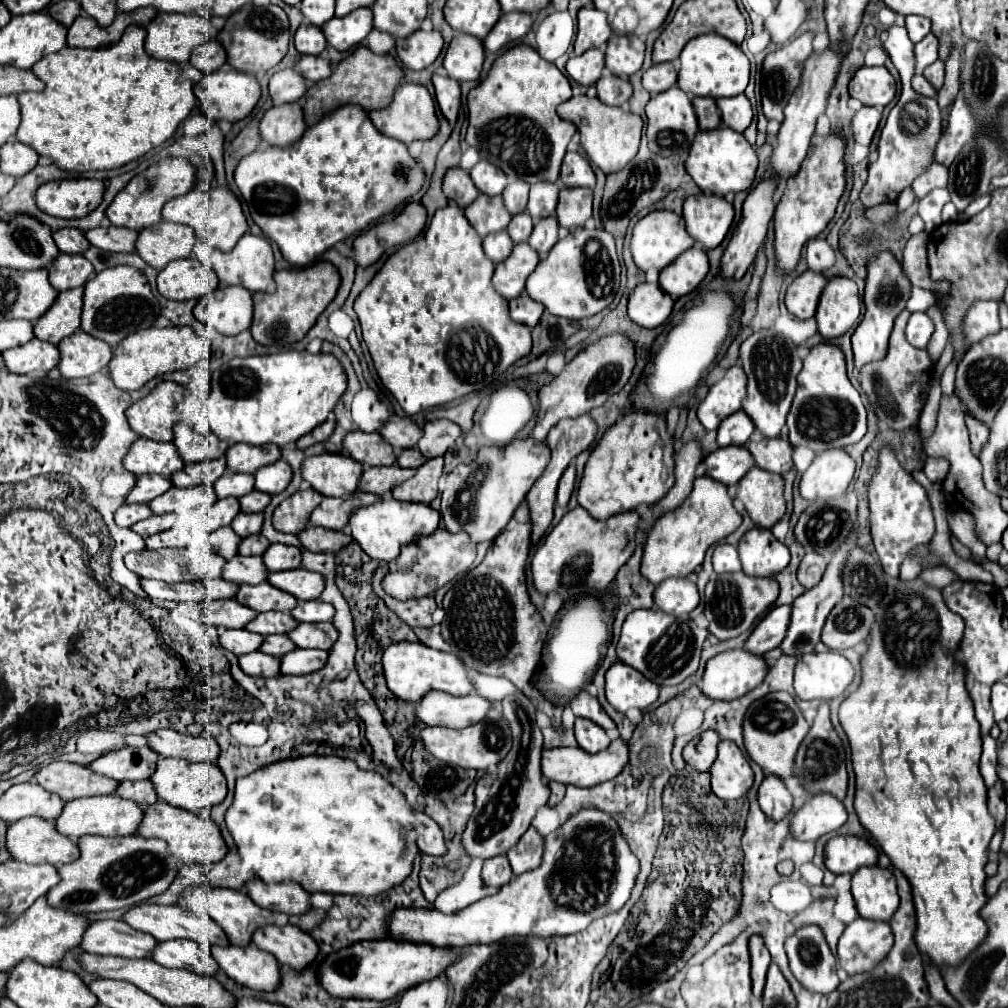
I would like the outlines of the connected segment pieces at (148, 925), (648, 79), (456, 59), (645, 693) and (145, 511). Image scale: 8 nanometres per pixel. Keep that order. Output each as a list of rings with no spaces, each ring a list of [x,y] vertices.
[[[139,904],[129,908],[123,914],[123,922],[127,922],[129,926],[133,926],[135,930],[147,932],[151,934],[155,940],[171,940],[171,938],[187,938],[187,940],[195,940],[195,942],[207,942],[207,944],[223,944],[227,946],[229,940],[225,936],[225,932],[219,928],[219,924],[215,924],[215,920],[211,920],[211,916],[197,916],[189,910],[183,910],[177,904],[171,906],[161,906],[161,904]]]
[[[673,62],[653,64],[647,72],[643,72],[643,88],[653,96],[669,90],[675,84],[677,84],[677,68]]]
[[[453,36],[443,58],[443,68],[449,78],[457,82],[471,82],[479,80],[483,60],[485,50],[481,40],[471,40],[471,36]]]
[[[615,662],[605,674],[605,692],[609,704],[625,714],[629,708],[647,710],[659,698],[659,686],[639,676],[631,666]]]
[[[123,504],[117,512],[115,512],[115,522],[123,528],[133,526],[139,520],[149,518],[153,512],[147,508],[147,504]]]

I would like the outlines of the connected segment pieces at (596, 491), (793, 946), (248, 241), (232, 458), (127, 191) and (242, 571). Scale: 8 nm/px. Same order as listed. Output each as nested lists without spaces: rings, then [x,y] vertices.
[[[647,412],[627,414],[613,424],[603,440],[593,448],[581,486],[577,492],[579,504],[595,518],[607,520],[615,514],[637,510],[641,504],[655,504],[671,488],[673,482],[673,438],[665,430],[665,418]]]
[[[807,926],[807,928],[795,930],[795,934],[787,940],[785,950],[787,950],[787,956],[789,956],[791,972],[803,984],[805,990],[815,992],[815,994],[821,994],[821,996],[827,996],[827,994],[831,994],[839,986],[835,956],[827,948],[827,942],[823,940],[823,934],[819,932],[819,928]]]
[[[247,232],[231,252],[215,250],[215,248],[211,248],[211,244],[197,238],[197,234],[195,234],[195,242],[193,242],[191,254],[187,258],[197,258],[211,272],[211,276],[215,276],[219,280],[217,288],[220,286],[243,286],[249,292],[273,292],[275,290],[275,282],[273,282],[275,260],[273,260],[271,244],[265,238],[255,236],[251,232]]]
[[[233,444],[233,446],[229,446],[225,458],[227,458],[229,472],[253,474],[261,466],[267,466],[267,464],[273,464],[275,460],[279,460],[281,454],[275,444],[263,444],[263,446]]]
[[[165,158],[153,166],[149,166],[145,172],[131,178],[131,182],[113,198],[113,202],[107,206],[105,214],[113,226],[123,226],[131,230],[143,230],[151,224],[157,224],[161,220],[161,208],[167,200],[185,194],[195,184],[195,168],[187,164],[185,158]]]
[[[235,556],[225,562],[221,570],[221,578],[231,580],[235,584],[259,584],[267,578],[267,568],[261,556]]]

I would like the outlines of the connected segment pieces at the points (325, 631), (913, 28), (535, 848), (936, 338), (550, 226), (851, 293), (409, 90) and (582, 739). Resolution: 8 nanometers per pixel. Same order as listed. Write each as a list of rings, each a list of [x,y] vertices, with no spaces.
[[[331,622],[317,624],[299,624],[295,630],[287,632],[297,648],[319,648],[329,650],[337,640],[337,630]]]
[[[907,16],[905,26],[909,30],[911,42],[919,42],[931,32],[931,22],[927,18],[923,18],[923,16]]]
[[[531,826],[519,840],[511,852],[507,852],[507,858],[511,862],[513,874],[521,874],[527,870],[533,870],[541,864],[541,854],[543,854],[543,836]]]
[[[931,306],[927,310],[927,314],[931,316],[931,320],[935,324],[935,332],[933,332],[933,336],[931,336],[931,340],[929,340],[929,344],[927,344],[925,350],[929,352],[931,362],[937,364],[939,358],[941,358],[941,354],[943,354],[943,350],[945,350],[945,344],[947,344],[947,326],[943,324],[943,318],[939,316],[939,310],[937,308]]]
[[[549,216],[547,220],[539,220],[533,228],[533,234],[531,234],[531,240],[529,240],[529,246],[533,250],[537,250],[539,258],[547,258],[549,250],[555,246],[557,242],[557,230],[559,230],[559,224],[555,220],[555,216]]]
[[[831,278],[817,306],[817,328],[825,340],[843,336],[861,314],[857,284],[849,278]]]
[[[401,82],[397,86],[389,106],[383,110],[369,112],[369,118],[379,132],[383,132],[385,136],[391,136],[395,140],[401,140],[403,144],[411,144],[413,140],[433,138],[439,128],[437,116],[435,116],[435,102],[433,102],[429,90],[421,84],[411,84],[411,82]]]
[[[577,718],[575,720],[575,738],[579,742],[579,748],[583,748],[589,754],[603,752],[611,744],[611,740],[603,732],[603,728],[599,728],[595,722],[585,720],[585,718]]]

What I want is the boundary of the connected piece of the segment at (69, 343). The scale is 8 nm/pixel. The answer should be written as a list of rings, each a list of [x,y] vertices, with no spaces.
[[[83,330],[73,332],[71,336],[59,342],[59,372],[63,378],[81,378],[91,376],[107,366],[111,360],[111,346],[99,338],[89,336]]]

